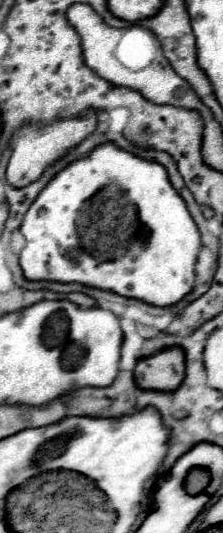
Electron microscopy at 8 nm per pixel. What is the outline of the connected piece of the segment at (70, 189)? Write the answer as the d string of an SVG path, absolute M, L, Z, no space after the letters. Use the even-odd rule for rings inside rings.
M111 141L97 145L87 157L71 161L45 185L25 213L21 233L27 239L27 245L21 251L21 269L31 281L77 281L89 287L115 291L123 297L135 297L157 307L175 305L195 283L195 261L201 239L185 201L169 181L167 169L157 161L141 159ZM117 245L123 247L119 257Z

